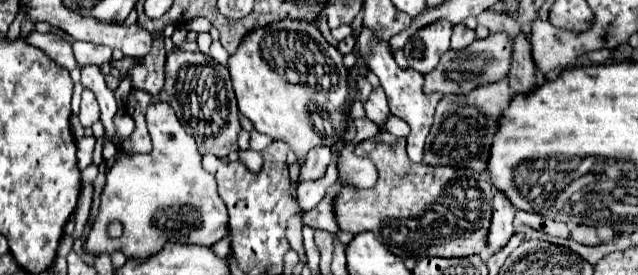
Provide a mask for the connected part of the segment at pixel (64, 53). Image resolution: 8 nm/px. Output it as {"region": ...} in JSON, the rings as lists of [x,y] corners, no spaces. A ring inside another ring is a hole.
{"region":[[[32,31],[26,41],[30,45],[36,45],[38,49],[44,49],[44,53],[48,53],[58,65],[66,67],[68,71],[72,69],[78,69],[78,61],[74,57],[74,51],[72,51],[72,43],[68,43],[66,39],[62,39],[60,35],[56,33],[38,33],[38,31]]]}

